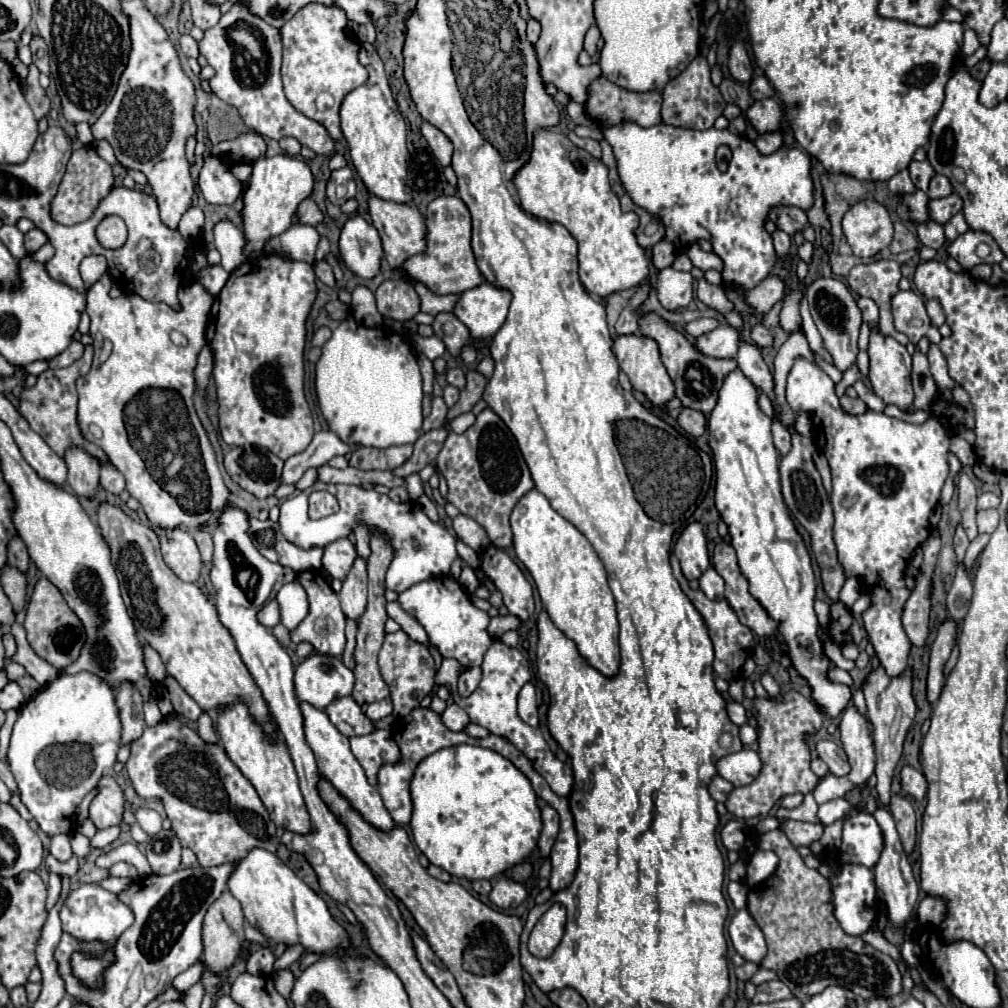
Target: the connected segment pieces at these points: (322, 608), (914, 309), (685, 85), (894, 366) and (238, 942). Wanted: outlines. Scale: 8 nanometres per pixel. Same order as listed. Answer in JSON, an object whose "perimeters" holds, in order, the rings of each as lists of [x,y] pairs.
{"perimeters":[[[[300,572],[296,576],[296,582],[300,582],[306,592],[308,592],[308,602],[310,602],[310,614],[304,618],[304,622],[300,622],[300,626],[296,630],[292,630],[292,640],[298,642],[310,642],[318,654],[328,654],[328,656],[342,656],[344,646],[346,646],[346,636],[344,636],[344,624],[346,624],[346,616],[340,608],[338,596],[336,592],[330,588],[330,584],[326,582],[326,578],[320,572]]],[[[898,292],[892,298],[892,314],[896,330],[906,334],[912,344],[918,344],[920,338],[928,338],[932,344],[938,344],[942,340],[938,328],[928,318],[926,300],[918,292]]],[[[698,54],[690,66],[676,76],[668,86],[664,88],[664,102],[662,102],[662,122],[670,126],[680,128],[696,128],[696,130],[708,130],[714,126],[716,118],[722,116],[726,108],[726,102],[720,94],[720,90],[710,80],[710,66],[702,54]]],[[[878,326],[870,332],[870,344],[868,344],[868,356],[870,356],[870,372],[868,380],[874,388],[874,392],[886,402],[896,404],[898,408],[908,408],[912,404],[912,382],[910,382],[910,368],[912,368],[912,356],[908,354],[906,346],[902,346],[896,338],[884,336]]],[[[224,890],[204,918],[204,964],[212,970],[228,970],[244,942],[244,914],[240,902]]]]}

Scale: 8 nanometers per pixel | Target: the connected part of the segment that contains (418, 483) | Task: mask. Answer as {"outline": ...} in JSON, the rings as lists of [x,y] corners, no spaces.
{"outline":[[[412,474],[406,478],[406,490],[408,490],[408,498],[414,502],[418,500],[422,494],[424,494],[424,486],[422,486],[422,480],[418,474]]]}

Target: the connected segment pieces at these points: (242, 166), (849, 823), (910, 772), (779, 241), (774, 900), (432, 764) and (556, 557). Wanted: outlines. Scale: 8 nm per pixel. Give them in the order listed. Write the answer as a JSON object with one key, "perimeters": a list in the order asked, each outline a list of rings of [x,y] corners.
{"perimeters":[[[[236,162],[236,164],[230,166],[230,170],[232,170],[232,174],[234,174],[238,180],[246,182],[246,180],[250,178],[250,174],[252,174],[252,164],[250,164],[250,162]]],[[[858,812],[844,822],[842,828],[842,846],[840,846],[840,860],[842,862],[856,862],[872,868],[880,856],[880,826],[872,814]]],[[[904,766],[902,772],[900,772],[900,780],[902,780],[902,790],[912,794],[916,800],[922,800],[924,794],[926,794],[926,788],[928,788],[928,782],[924,778],[922,772],[918,772],[916,768],[912,766]]],[[[781,230],[773,232],[771,236],[776,253],[780,257],[788,255],[791,246],[791,237]]],[[[780,830],[762,834],[758,847],[772,850],[780,858],[772,878],[748,892],[748,912],[764,932],[768,944],[768,954],[760,966],[776,972],[778,980],[782,980],[800,1002],[822,992],[826,986],[848,988],[864,1000],[892,1000],[900,996],[902,974],[898,964],[888,954],[866,944],[862,938],[848,938],[848,934],[840,930],[836,918],[832,918],[828,878],[810,870]]],[[[456,744],[434,752],[416,766],[410,782],[410,792],[414,804],[410,820],[412,838],[420,852],[426,854],[430,864],[444,868],[452,876],[468,880],[490,880],[496,874],[506,872],[514,864],[520,864],[536,848],[542,828],[536,794],[528,778],[524,778],[524,774],[520,774],[520,770],[516,770],[516,766],[508,762],[508,758],[496,754],[494,750]]],[[[536,488],[526,492],[518,504],[512,510],[510,526],[514,534],[514,552],[518,560],[528,568],[532,574],[538,594],[542,598],[542,604],[546,612],[550,614],[552,622],[570,638],[576,642],[580,654],[592,664],[596,670],[600,670],[604,676],[614,676],[618,672],[620,664],[620,648],[618,648],[618,620],[616,620],[616,606],[614,596],[608,588],[608,576],[604,570],[604,564],[600,562],[596,550],[586,540],[586,536],[570,524],[566,518],[562,518],[548,502],[544,494],[540,494]]]]}

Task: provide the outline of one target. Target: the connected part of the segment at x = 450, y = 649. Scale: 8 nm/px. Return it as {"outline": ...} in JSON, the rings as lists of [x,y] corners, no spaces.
{"outline":[[[450,576],[416,584],[400,592],[398,602],[412,618],[416,618],[424,626],[430,642],[438,648],[442,658],[456,658],[460,664],[466,666],[466,672],[460,674],[458,690],[462,696],[472,694],[480,682],[480,662],[482,662],[484,650],[488,650],[488,646],[492,644],[492,638],[486,632],[490,622],[488,612],[478,610],[470,602],[468,592],[462,590],[462,586]]]}

